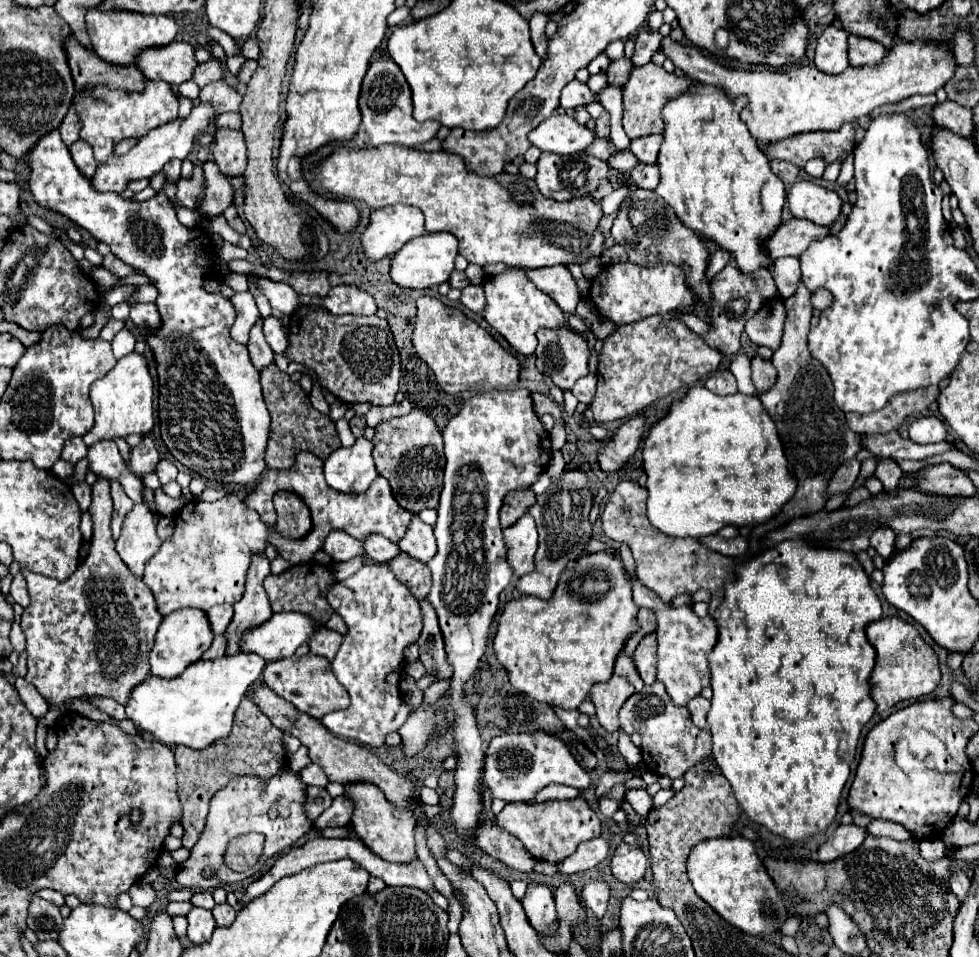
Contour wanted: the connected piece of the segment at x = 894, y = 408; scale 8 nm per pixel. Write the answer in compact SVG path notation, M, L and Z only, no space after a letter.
M928 386L924 392L908 392L902 396L894 396L880 412L850 412L846 414L846 422L856 434L888 434L896 430L904 418L926 412L928 406L938 398L938 394L938 386Z

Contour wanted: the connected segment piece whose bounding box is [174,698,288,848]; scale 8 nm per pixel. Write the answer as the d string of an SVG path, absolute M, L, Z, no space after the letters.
M242 700L236 708L236 722L232 726L232 732L226 738L216 740L216 744L210 744L202 750L192 750L188 746L176 746L174 748L176 766L178 766L178 798L182 804L182 826L184 826L184 838L182 844L186 848L192 848L204 828L204 818L208 814L208 802L210 798L226 786L226 782L234 774L256 774L262 778L270 778L282 768L288 758L286 750L282 746L282 732L280 728L272 726L266 714L262 714L256 704L250 700Z

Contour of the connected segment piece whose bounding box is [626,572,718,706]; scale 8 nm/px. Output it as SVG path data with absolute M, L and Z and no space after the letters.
M626 572L632 580L634 602L640 608L654 610L658 618L658 680L666 686L666 692L678 706L686 706L694 696L702 692L702 688L710 686L710 668L708 668L708 652L716 646L718 628L714 618L700 618L694 614L690 606L674 608L672 604L664 604L650 588L646 588L636 576Z

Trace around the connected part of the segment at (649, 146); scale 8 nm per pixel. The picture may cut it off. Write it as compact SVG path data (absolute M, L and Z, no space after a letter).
M654 134L654 136L644 136L638 140L630 142L630 150L636 154L636 158L644 164L656 164L656 156L658 156L658 148L662 144L662 134Z

